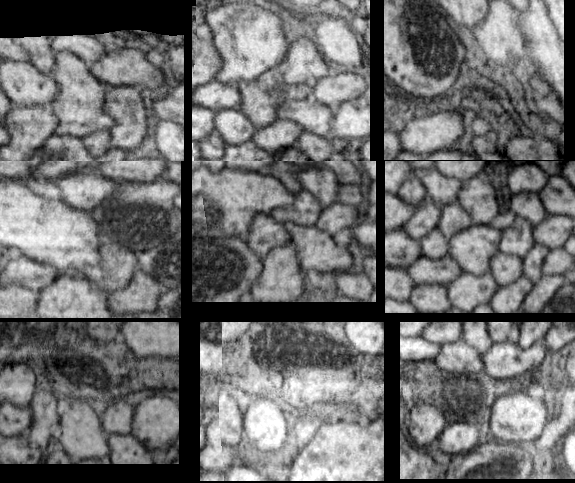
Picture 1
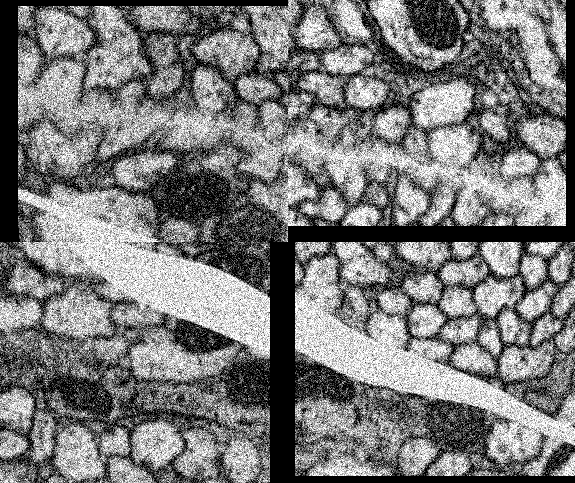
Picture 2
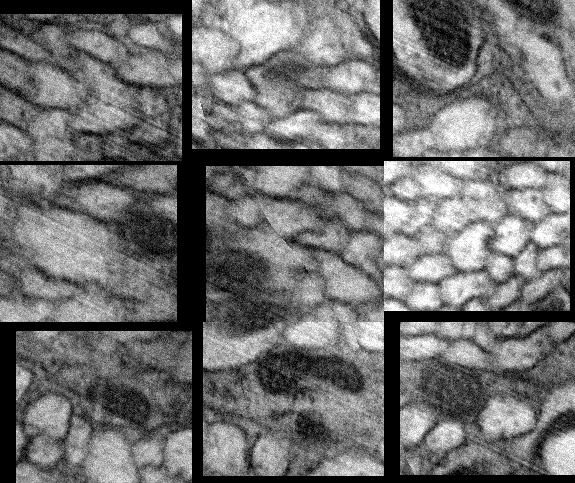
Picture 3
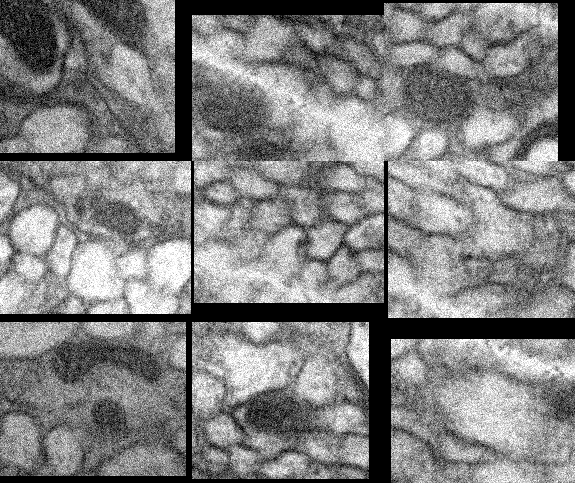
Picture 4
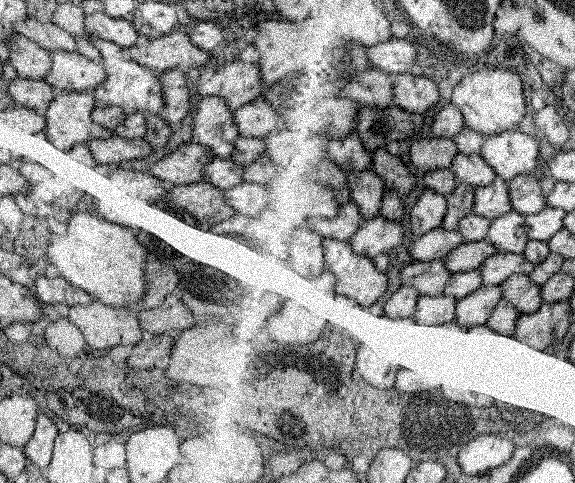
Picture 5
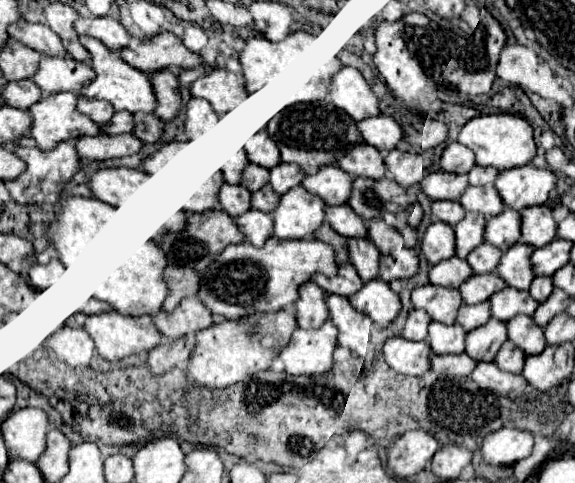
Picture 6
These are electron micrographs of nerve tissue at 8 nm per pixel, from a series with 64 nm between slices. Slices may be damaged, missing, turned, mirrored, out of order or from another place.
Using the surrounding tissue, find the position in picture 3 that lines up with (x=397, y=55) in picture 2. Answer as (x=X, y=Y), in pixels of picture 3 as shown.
(x=409, y=79)

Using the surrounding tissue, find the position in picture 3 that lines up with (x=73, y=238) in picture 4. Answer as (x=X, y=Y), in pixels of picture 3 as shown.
(x=86, y=427)

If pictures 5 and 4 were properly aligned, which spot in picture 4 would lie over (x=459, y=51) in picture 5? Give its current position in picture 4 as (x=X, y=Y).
(x=28, y=87)

